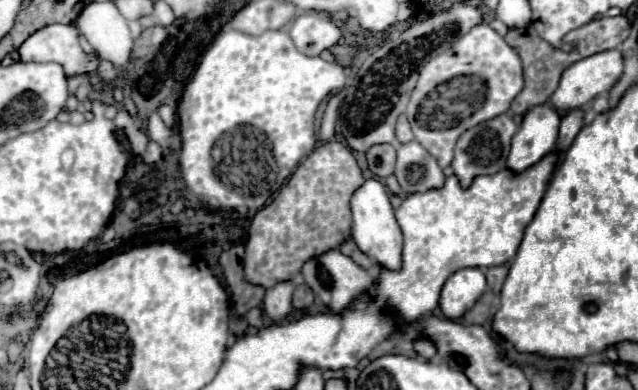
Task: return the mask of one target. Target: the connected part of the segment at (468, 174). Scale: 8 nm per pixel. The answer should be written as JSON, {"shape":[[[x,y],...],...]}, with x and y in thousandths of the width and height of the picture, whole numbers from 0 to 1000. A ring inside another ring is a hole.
{"shape":[[[787,292],[781,303],[771,303],[768,313],[755,313],[743,328],[730,333],[724,344],[724,354],[718,354],[708,431],[712,431],[712,446],[721,456],[727,482],[737,477],[743,451],[777,446],[787,431],[793,431],[793,410],[796,410],[796,390],[799,390],[799,359],[809,344],[809,333],[812,333],[812,323],[806,318],[806,308],[796,292]]]}

